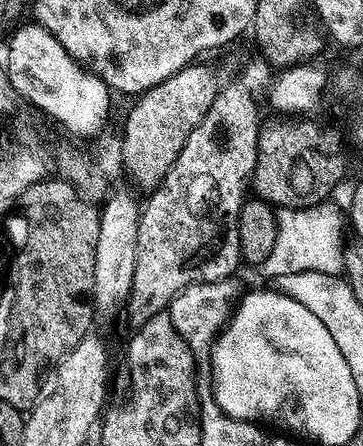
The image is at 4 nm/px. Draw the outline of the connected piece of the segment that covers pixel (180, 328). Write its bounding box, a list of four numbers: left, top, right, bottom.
[168,280,238,387]

